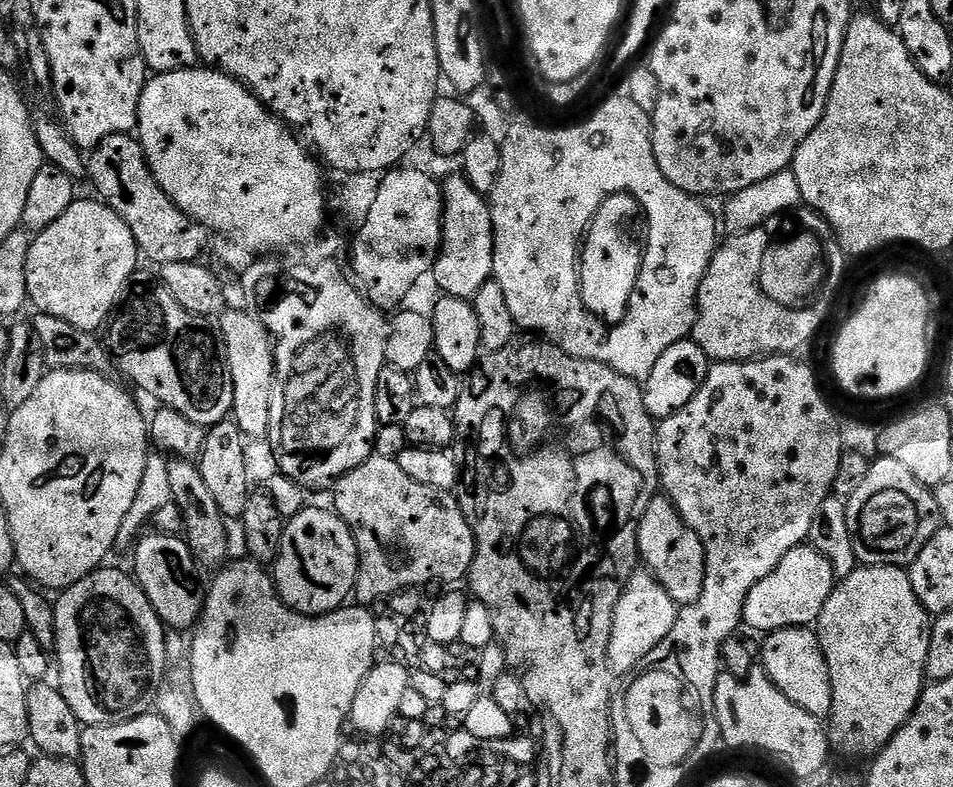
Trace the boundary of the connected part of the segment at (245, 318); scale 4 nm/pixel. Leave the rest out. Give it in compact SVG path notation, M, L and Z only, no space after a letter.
M225 311L219 317L218 331L224 345L224 358L228 361L228 373L234 382L231 419L235 420L249 441L263 441L270 430L270 402L276 381L276 350L274 338L267 326L259 315L249 312Z

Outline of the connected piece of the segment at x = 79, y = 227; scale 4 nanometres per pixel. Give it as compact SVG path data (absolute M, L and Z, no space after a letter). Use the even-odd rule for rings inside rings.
M91 199L73 200L54 226L35 233L26 258L26 290L31 307L36 307L37 313L62 318L62 322L70 322L70 326L78 326L78 330L96 334L109 323L114 309L121 303L124 287L131 282L136 263L141 263L142 257L124 219L99 199Z

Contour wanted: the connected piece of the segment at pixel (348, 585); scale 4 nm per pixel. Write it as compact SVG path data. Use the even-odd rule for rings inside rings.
M309 505L285 525L272 577L277 595L288 607L313 616L327 615L341 607L353 595L359 571L357 543L344 520L329 507Z

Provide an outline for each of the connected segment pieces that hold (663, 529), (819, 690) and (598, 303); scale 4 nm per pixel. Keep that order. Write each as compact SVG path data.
M657 494L646 506L646 514L640 523L639 555L646 563L647 571L655 576L657 582L670 594L678 606L687 606L698 602L704 585L704 547L690 530L690 526L680 516L679 510L663 494Z
M811 627L783 628L767 633L762 640L762 667L774 686L811 716L828 718L832 715L832 683L828 663L820 649L820 640Z
M612 195L602 203L590 223L580 252L579 277L582 299L595 319L609 326L621 323L628 309L643 260L643 247L632 236L626 218L638 216L639 204L632 195Z

